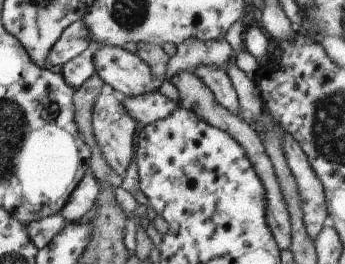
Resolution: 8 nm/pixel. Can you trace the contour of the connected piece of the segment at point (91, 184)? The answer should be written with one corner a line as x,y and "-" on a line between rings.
88,172
78,183
76,189
72,191
70,199
66,205
59,211
59,214
70,222
78,222
94,205
98,199
102,186
94,178
92,173

